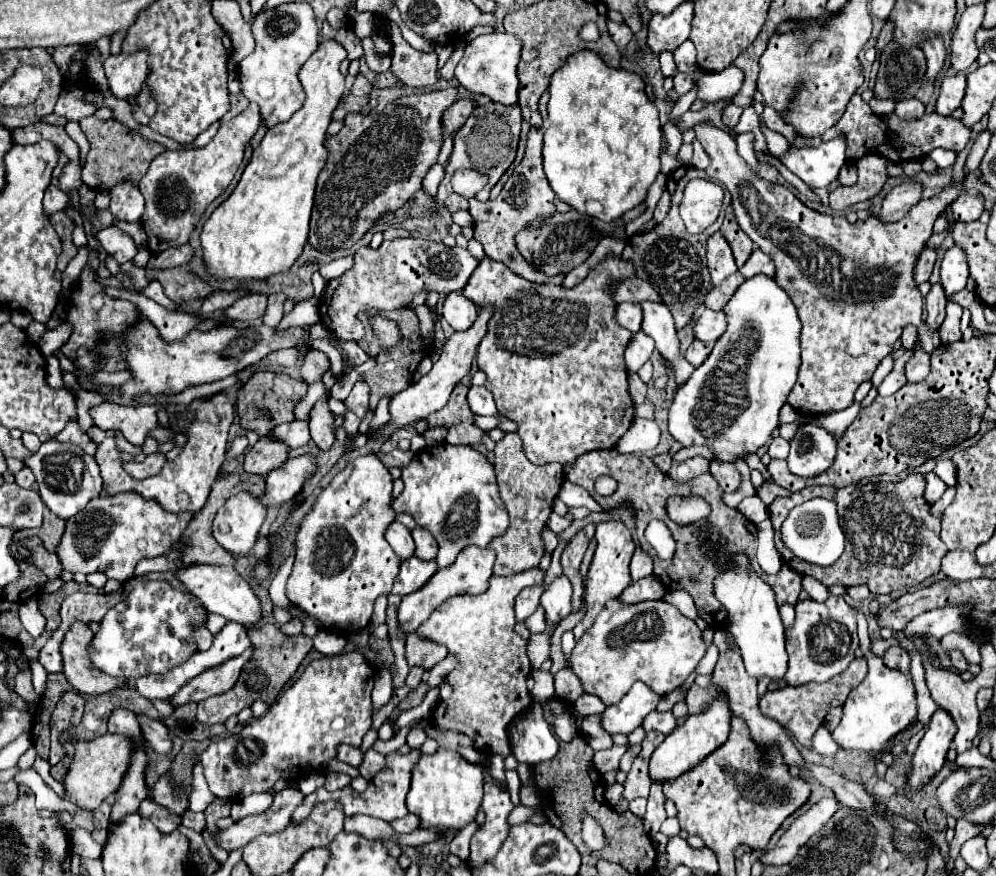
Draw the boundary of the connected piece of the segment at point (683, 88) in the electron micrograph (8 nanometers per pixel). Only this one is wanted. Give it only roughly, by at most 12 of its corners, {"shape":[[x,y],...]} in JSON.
{"shape":[[675,75],[673,87],[679,95],[693,87],[691,75]]}

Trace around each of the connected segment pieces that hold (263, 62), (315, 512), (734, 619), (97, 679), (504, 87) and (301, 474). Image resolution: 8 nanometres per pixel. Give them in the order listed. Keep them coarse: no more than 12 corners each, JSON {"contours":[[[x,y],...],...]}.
{"contours":[[[309,3],[263,9],[243,95],[267,127],[301,109],[303,63],[319,45]],[[357,457],[295,539],[287,597],[325,629],[369,625],[401,561],[393,477]],[[747,565],[715,579],[745,669],[787,673],[773,589]],[[87,623],[61,643],[63,673],[79,693],[101,695],[127,679],[95,669]],[[501,31],[467,43],[455,79],[517,105],[521,43]],[[303,453],[267,475],[265,505],[301,493],[317,471],[317,457]]]}

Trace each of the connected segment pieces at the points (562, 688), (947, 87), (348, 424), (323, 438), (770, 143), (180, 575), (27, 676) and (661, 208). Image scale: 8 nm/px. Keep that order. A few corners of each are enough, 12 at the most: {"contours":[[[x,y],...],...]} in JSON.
{"contours":[[[571,668],[554,678],[556,695],[574,703],[583,694],[582,684]],[[967,75],[945,77],[937,113],[951,115],[963,101]],[[353,411],[345,413],[343,427],[349,435],[359,433],[359,419]],[[329,373],[325,395],[311,409],[311,437],[321,451],[335,443],[335,415],[329,409]],[[769,128],[763,134],[768,150],[777,158],[790,149],[782,134]],[[191,563],[175,577],[209,613],[253,625],[261,605],[233,569]],[[31,673],[15,677],[15,691],[29,703],[39,701],[31,685]],[[663,191],[653,219],[659,223],[669,211],[671,195]]]}

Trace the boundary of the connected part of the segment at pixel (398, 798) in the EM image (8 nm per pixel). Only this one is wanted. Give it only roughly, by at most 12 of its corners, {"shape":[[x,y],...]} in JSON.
{"shape":[[421,749],[387,755],[373,787],[319,787],[293,813],[303,823],[317,803],[339,801],[345,815],[393,821],[407,815],[405,797]]}

